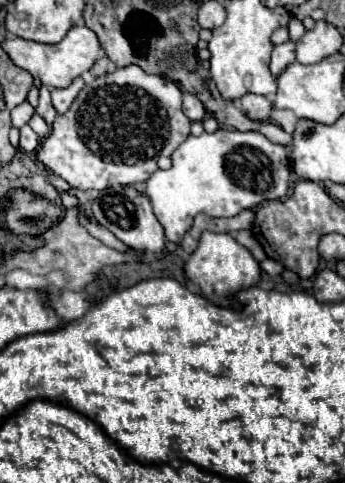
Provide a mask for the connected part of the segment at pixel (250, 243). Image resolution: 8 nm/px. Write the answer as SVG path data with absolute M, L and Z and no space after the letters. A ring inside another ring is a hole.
M239 230L239 232L235 232L233 236L235 236L235 240L237 240L241 246L245 246L245 248L253 254L253 258L255 258L255 260L259 260L259 262L261 262L261 260L265 260L265 258L267 258L267 256L265 256L265 252L263 252L263 248L261 248L261 244L253 238L253 234L251 234L249 230Z

